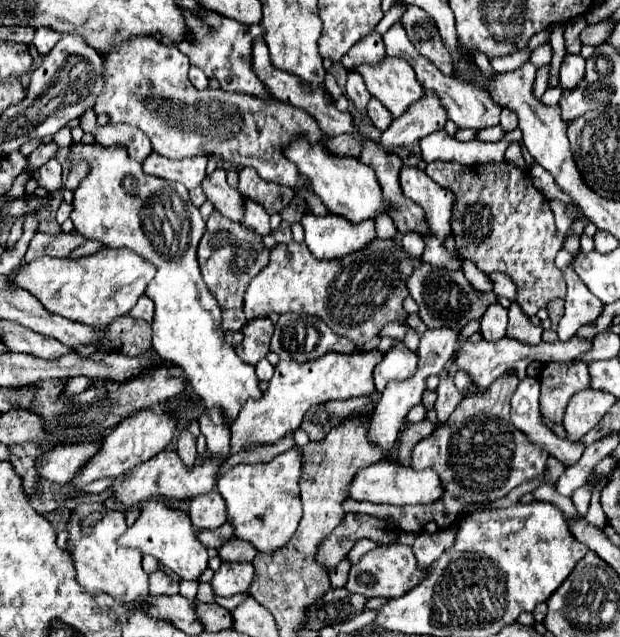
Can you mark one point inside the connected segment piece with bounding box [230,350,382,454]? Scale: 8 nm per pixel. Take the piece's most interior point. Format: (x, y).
(295, 387)

